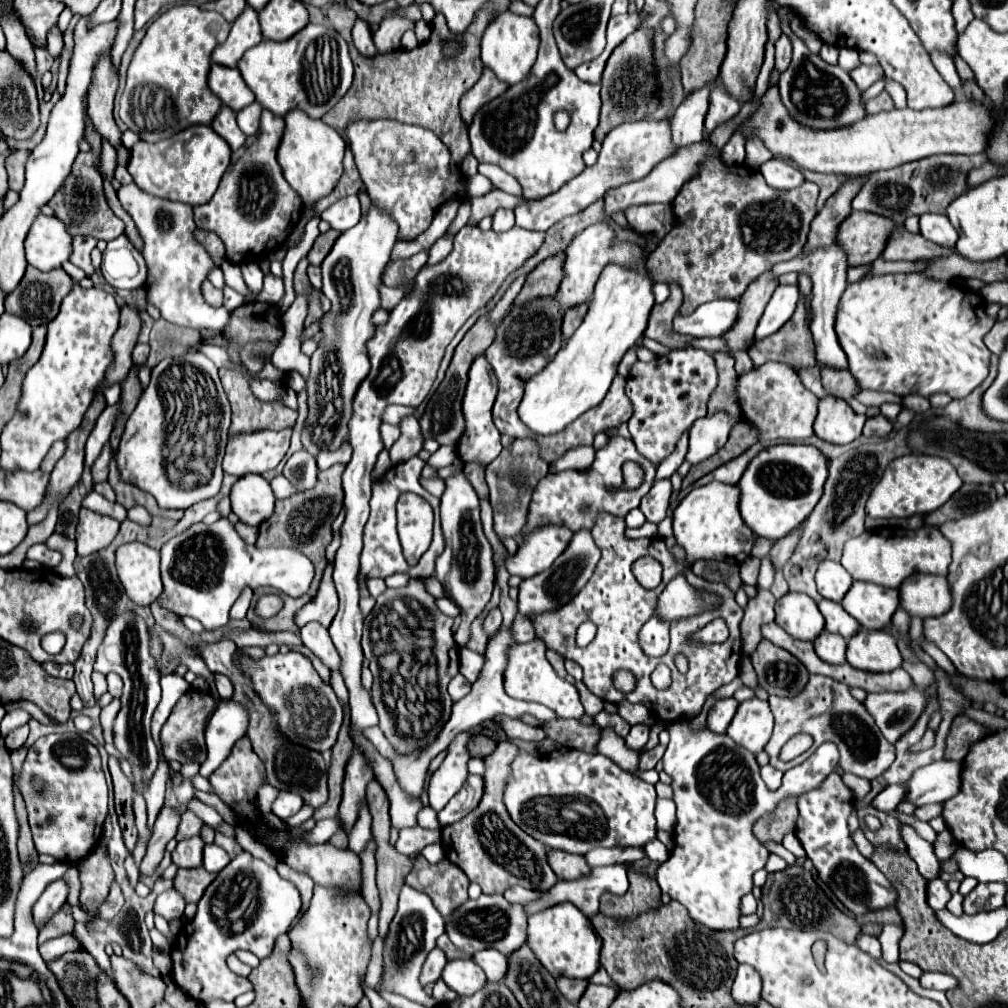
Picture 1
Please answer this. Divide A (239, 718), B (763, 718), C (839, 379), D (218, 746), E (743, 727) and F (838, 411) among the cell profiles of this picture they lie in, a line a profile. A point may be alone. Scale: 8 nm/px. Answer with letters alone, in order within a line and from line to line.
A D
B E
C
F

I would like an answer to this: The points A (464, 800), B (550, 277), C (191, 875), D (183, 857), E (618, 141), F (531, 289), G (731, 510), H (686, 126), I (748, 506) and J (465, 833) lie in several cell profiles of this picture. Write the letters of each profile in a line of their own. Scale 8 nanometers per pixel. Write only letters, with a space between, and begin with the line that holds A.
A
B F
C
D
E
G
H
I
J

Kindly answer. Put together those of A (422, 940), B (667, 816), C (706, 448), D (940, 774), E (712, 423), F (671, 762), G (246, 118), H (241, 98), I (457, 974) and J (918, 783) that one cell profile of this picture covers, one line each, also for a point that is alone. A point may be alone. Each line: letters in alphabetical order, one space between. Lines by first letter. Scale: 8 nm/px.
A
B
C E
D J
F
G
H
I

